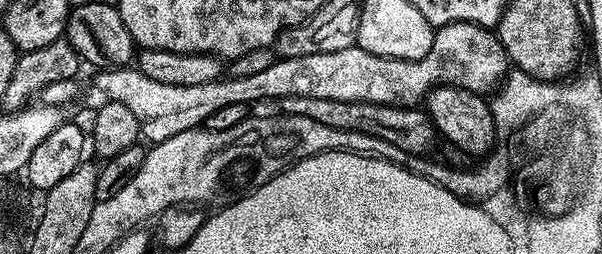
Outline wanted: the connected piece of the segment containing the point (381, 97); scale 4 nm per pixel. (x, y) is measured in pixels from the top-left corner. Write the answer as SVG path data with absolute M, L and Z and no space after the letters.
M465 21L441 25L432 34L432 46L426 55L417 61L403 61L370 55L370 51L353 47L342 51L326 51L326 55L298 55L298 59L279 58L270 67L257 71L255 75L221 76L219 81L198 83L195 87L173 87L170 83L154 83L154 79L146 79L139 68L105 69L97 72L96 89L104 101L123 103L140 124L140 135L145 142L155 143L174 139L174 135L182 135L182 131L199 129L214 111L221 107L231 107L233 103L242 103L249 107L258 101L282 99L283 97L305 97L306 99L342 99L343 101L361 101L362 103L378 103L410 109L419 106L427 98L428 90L437 85L453 85L462 87L471 93L487 94L493 90L509 72L510 62L502 47L500 38L491 28L482 25L471 25Z

